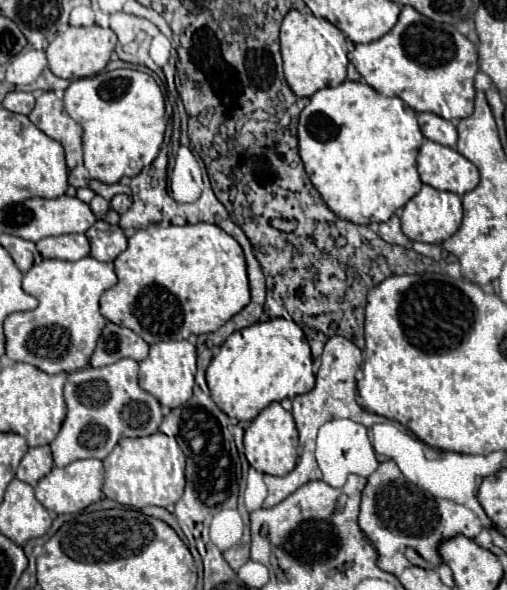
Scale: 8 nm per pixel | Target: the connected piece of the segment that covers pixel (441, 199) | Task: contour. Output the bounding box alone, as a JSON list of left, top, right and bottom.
[400,185,462,245]

